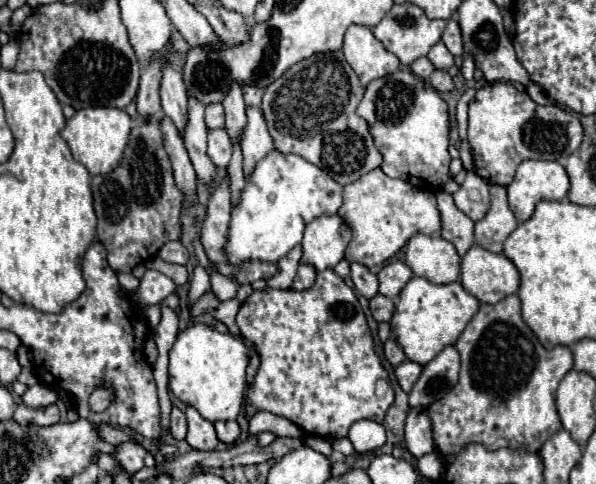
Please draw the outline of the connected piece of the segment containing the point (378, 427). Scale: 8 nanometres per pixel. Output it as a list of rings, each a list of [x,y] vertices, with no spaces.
[[[360,420],[360,422],[352,424],[348,438],[350,438],[352,446],[356,448],[356,452],[360,452],[360,454],[384,446],[387,440],[384,426],[378,422],[372,422],[372,420]]]

